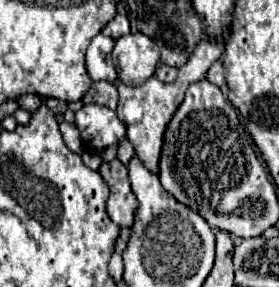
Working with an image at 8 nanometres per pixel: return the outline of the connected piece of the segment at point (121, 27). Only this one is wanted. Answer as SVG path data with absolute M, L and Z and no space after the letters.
M115 16L103 30L101 30L105 36L111 36L113 40L117 40L119 36L123 34L129 34L129 20L125 16Z

